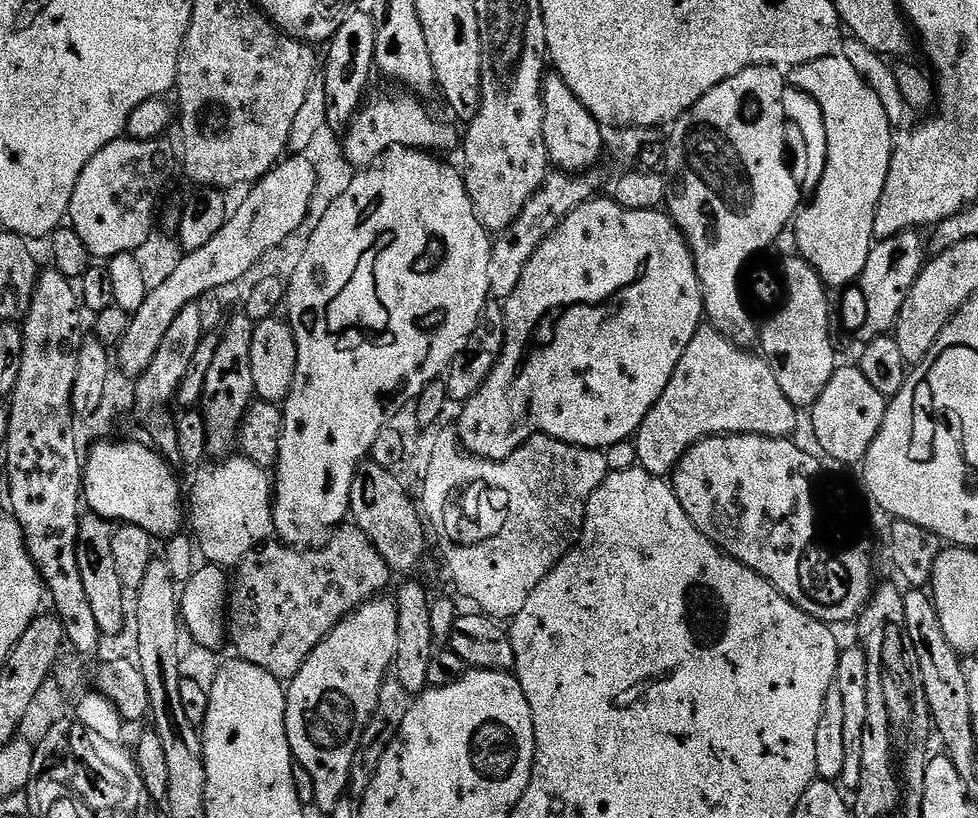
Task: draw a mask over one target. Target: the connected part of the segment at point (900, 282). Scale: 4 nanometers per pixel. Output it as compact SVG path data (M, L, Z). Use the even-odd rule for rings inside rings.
M919 231L899 232L897 236L873 243L858 281L865 308L864 325L860 328L861 341L873 340L895 329L902 302L906 302L906 294L910 294L910 286L914 286L925 263L926 240Z

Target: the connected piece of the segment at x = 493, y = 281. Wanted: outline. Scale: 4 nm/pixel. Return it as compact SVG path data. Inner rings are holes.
M559 170L553 171L544 179L544 184L522 206L522 214L506 226L504 232L499 233L493 239L492 253L490 254L490 290L489 297L501 302L510 298L514 294L518 282L522 282L522 270L526 270L526 262L534 258L538 246L547 238L554 229L560 225L560 221L572 213L578 206L582 206L586 201L593 199L600 188L600 180L596 177L595 171L589 170L583 174L569 174Z

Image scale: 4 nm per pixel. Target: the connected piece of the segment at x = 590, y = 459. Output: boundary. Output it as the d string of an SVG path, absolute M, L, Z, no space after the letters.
M444 432L436 440L432 448L432 457L428 460L428 469L424 472L424 496L428 500L436 500L436 508L440 511L440 552L448 563L448 572L456 583L456 588L468 600L477 604L483 615L491 616L500 622L511 621L513 616L526 606L526 598L534 594L534 586L550 574L550 570L561 558L566 555L584 531L584 518L588 515L588 500L598 490L601 482L608 477L610 469L608 458L603 451L594 448L579 448L576 444L567 444L561 440L555 440L553 436L531 436L524 445L514 454L510 454L504 460L483 460L480 456L471 455L463 451L459 443L454 442L454 436Z

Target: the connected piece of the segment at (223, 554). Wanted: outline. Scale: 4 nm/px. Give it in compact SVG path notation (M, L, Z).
M243 454L229 455L217 464L220 465L215 468L208 462L195 469L192 500L190 496L190 528L192 524L204 560L232 570L250 549L265 543L273 535L274 484L265 468Z

